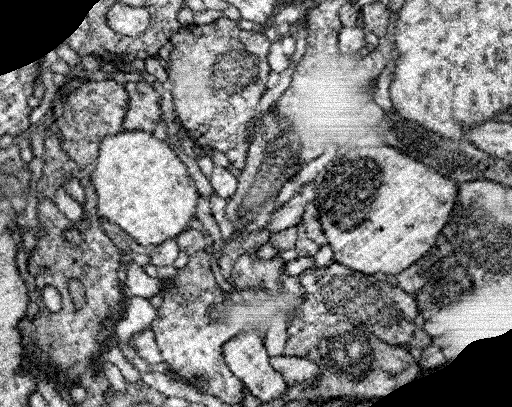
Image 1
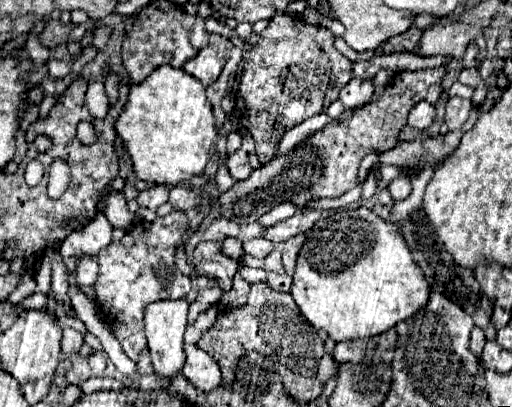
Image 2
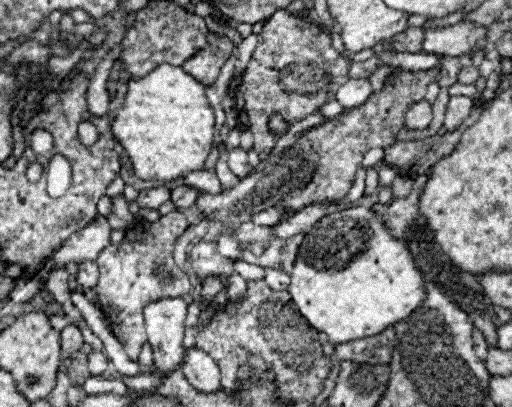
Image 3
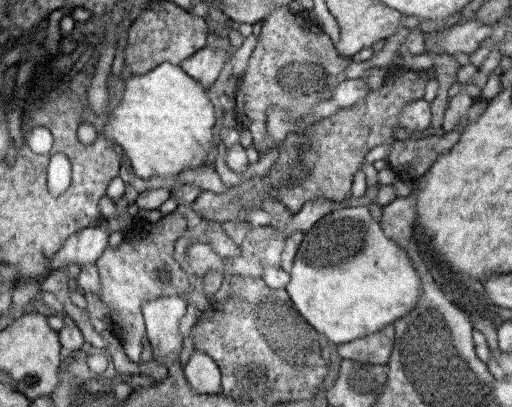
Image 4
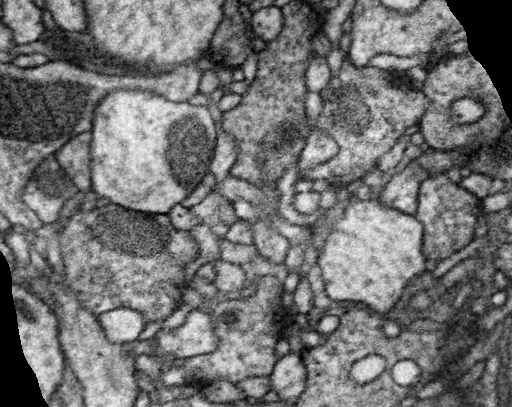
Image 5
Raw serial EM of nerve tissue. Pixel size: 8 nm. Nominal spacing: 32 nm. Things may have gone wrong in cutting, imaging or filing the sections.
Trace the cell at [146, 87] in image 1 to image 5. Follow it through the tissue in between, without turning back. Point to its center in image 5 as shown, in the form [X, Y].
[400, 193]

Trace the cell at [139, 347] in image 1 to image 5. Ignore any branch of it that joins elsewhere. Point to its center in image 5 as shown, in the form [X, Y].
[252, 387]

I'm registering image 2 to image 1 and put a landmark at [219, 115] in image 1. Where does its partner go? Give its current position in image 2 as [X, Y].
[272, 109]

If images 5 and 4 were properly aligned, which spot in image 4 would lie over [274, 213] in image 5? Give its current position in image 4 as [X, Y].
[239, 190]

